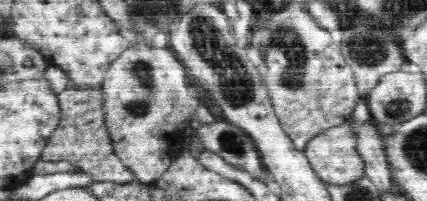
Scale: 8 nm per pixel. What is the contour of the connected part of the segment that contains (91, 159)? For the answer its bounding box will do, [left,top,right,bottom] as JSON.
[41,85,137,183]

